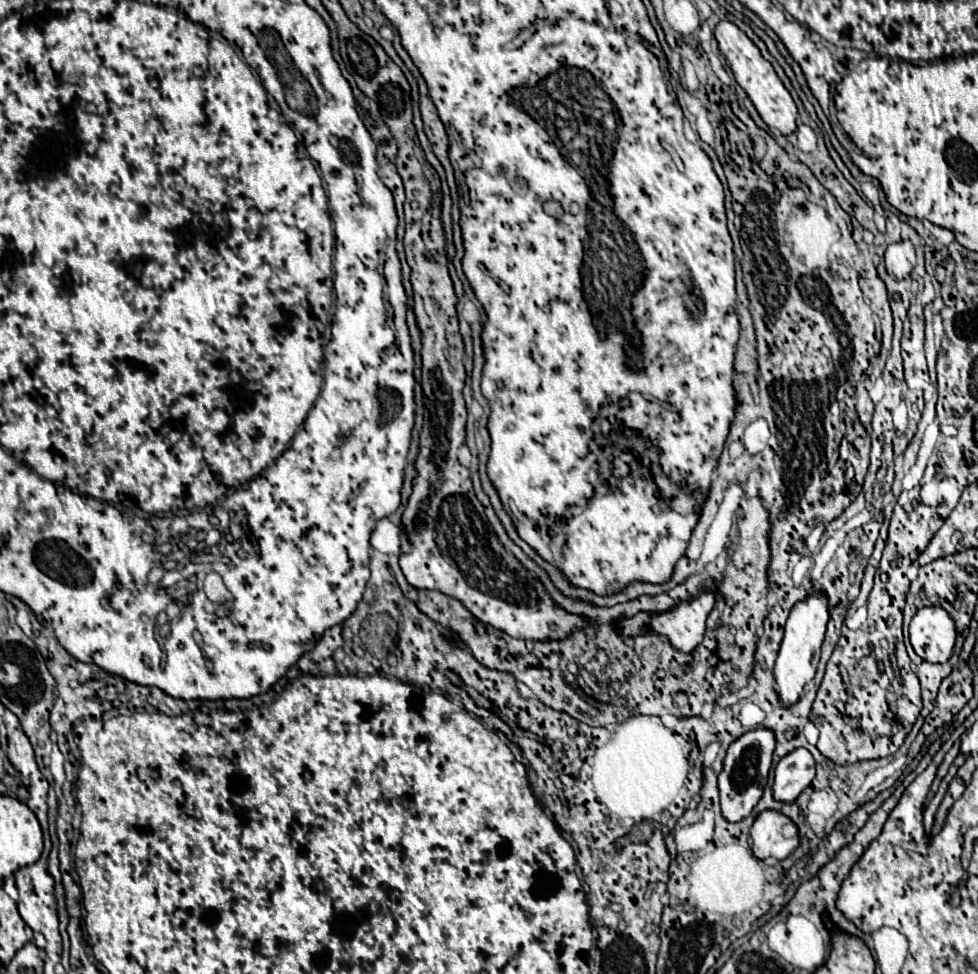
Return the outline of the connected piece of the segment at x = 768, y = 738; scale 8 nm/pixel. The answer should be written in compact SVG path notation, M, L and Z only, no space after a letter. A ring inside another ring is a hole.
M769 727L745 731L737 737L723 759L723 771L719 773L719 797L721 797L721 811L727 821L741 821L747 817L753 807L759 803L763 795L763 787L767 783L767 775L771 769L771 755L775 749L775 737Z

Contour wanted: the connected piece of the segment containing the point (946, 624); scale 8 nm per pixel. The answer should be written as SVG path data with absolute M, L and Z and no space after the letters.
M923 607L909 623L909 641L921 659L945 663L955 645L955 623L945 609Z

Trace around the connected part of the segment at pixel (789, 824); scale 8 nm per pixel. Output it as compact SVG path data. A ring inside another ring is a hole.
M761 811L751 825L751 849L757 859L785 859L799 845L797 825L781 811Z

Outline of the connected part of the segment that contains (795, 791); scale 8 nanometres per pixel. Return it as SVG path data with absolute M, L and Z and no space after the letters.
M799 747L787 753L775 767L773 795L777 801L795 801L797 795L809 787L815 777L815 759L813 755Z

